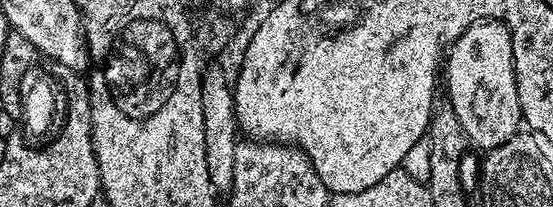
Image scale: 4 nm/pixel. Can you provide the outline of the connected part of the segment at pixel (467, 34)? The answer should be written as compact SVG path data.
M484 17L481 22L465 27L446 52L445 83L446 79L450 109L457 113L457 121L461 121L472 148L480 147L480 152L486 153L519 134L523 114L517 97L513 41L506 23Z

